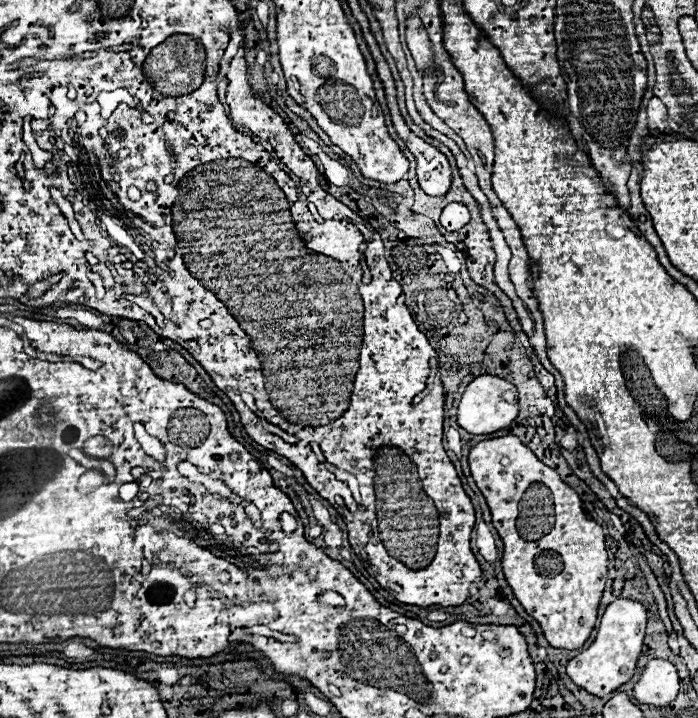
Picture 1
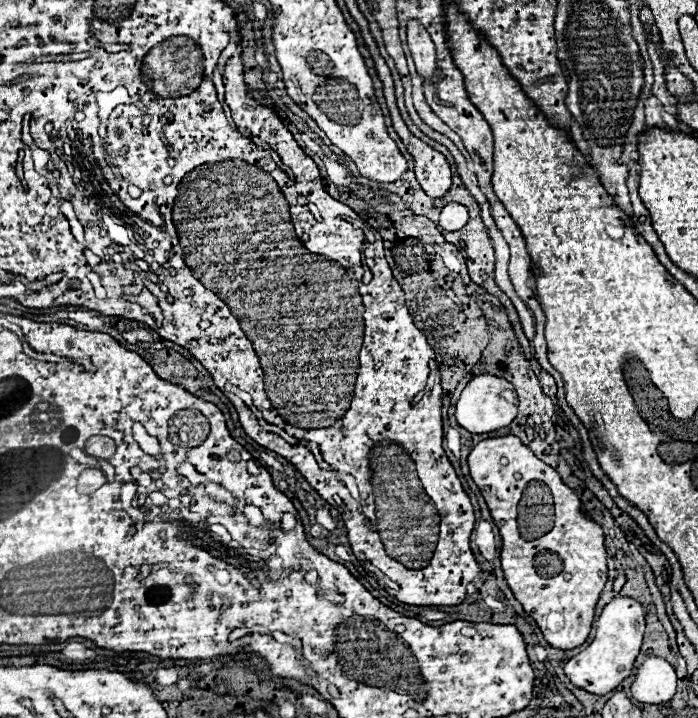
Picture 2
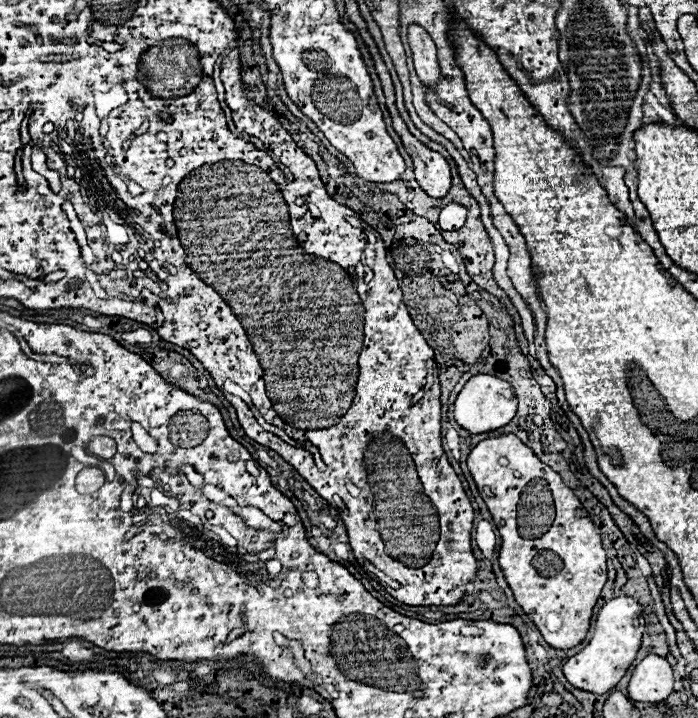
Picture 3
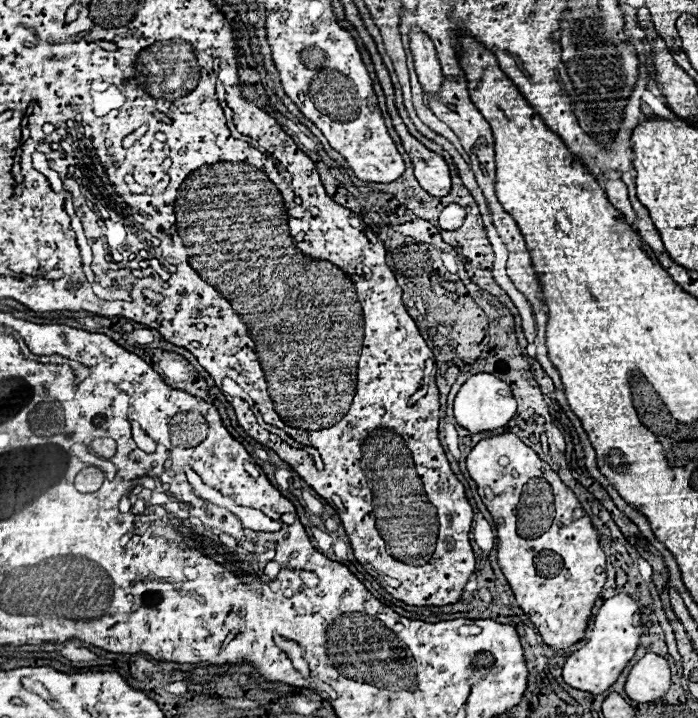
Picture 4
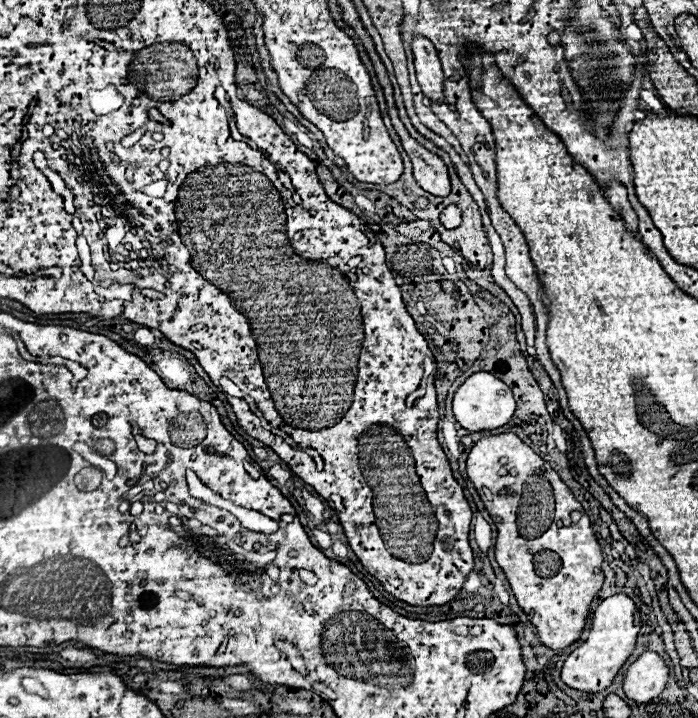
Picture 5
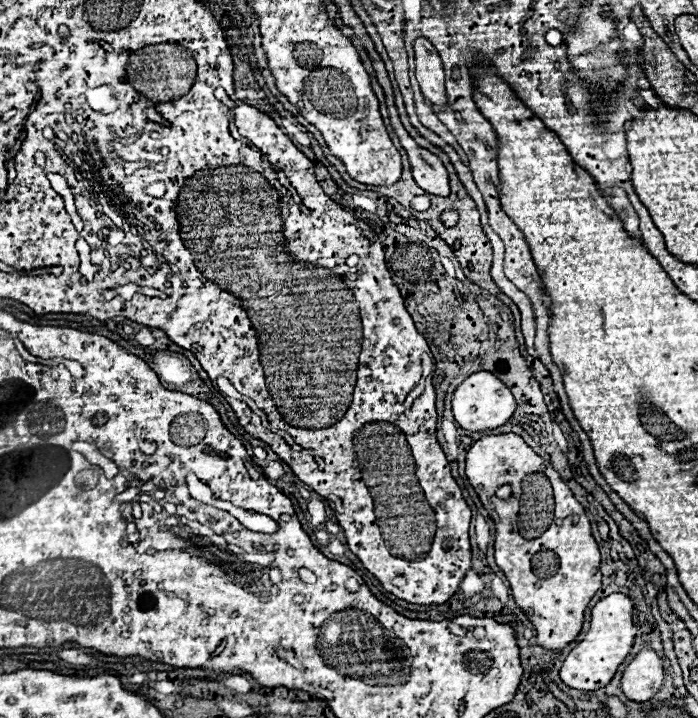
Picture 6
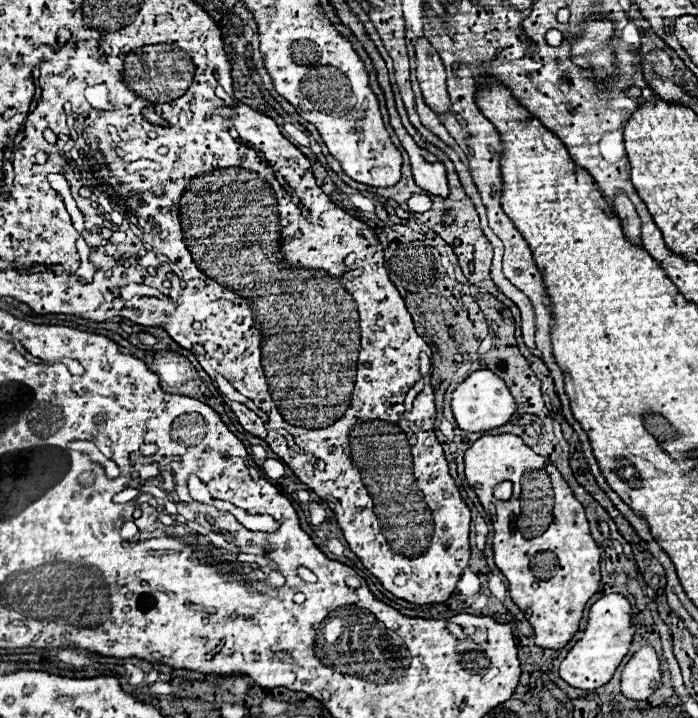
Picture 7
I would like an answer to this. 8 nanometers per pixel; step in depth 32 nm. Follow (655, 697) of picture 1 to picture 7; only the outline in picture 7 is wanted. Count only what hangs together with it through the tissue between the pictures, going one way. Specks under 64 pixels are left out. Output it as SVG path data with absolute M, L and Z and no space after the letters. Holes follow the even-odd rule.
M642 646L622 670L622 694L630 700L646 700L660 684L660 662L652 646Z

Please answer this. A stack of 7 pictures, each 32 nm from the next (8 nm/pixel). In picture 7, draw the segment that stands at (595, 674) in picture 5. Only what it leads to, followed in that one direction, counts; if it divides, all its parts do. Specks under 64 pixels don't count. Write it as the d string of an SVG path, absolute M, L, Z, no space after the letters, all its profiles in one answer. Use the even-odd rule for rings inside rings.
M608 594L596 600L590 606L584 636L574 644L574 648L568 652L568 656L560 664L560 678L580 690L594 690L610 682L614 670L618 668L622 658L628 654L628 648L634 636L630 612L632 612L630 602L622 594Z

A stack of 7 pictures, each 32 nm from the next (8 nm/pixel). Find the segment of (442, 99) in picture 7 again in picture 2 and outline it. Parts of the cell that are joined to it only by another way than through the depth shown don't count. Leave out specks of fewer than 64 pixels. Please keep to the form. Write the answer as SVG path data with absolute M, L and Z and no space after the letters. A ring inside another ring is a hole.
M416 20L408 22L408 48L412 52L416 72L420 74L422 80L432 80L438 74L436 66L436 48L434 42L430 40L430 34L422 24Z

